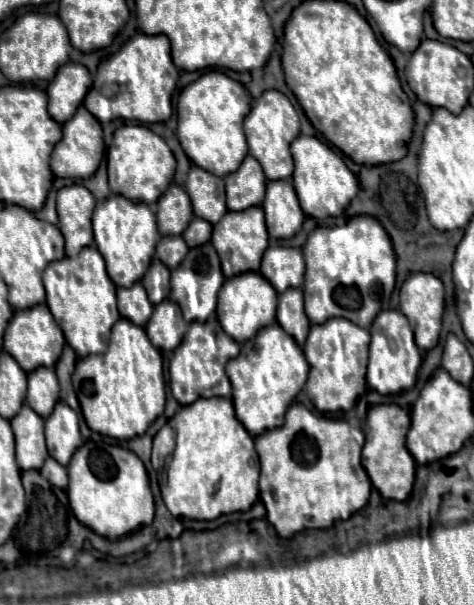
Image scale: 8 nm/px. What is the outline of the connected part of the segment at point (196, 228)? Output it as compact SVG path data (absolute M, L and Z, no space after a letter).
M194 217L190 221L190 225L186 227L186 231L182 233L182 237L188 243L188 247L204 245L206 241L210 241L210 229L212 229L212 225L208 221L202 221L200 217Z

